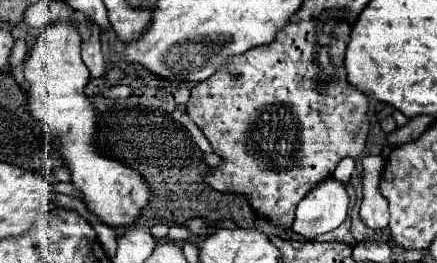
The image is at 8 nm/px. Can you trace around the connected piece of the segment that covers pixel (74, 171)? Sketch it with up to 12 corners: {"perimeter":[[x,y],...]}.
{"perimeter":[[49,22],[25,62],[29,112],[57,136],[87,208],[135,222],[151,192],[105,158],[77,24]]}

